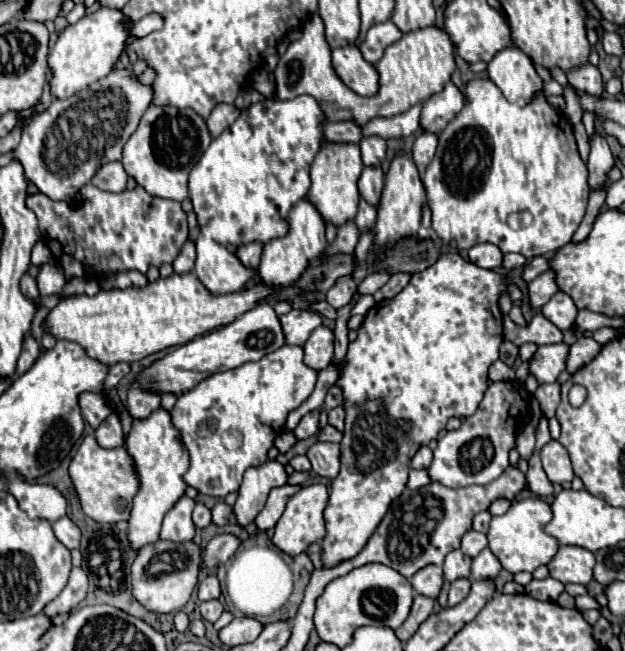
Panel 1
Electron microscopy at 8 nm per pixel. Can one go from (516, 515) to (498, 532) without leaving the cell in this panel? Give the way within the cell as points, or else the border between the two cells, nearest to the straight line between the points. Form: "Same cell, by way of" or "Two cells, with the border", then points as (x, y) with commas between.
Same cell, by way of (506, 523)

